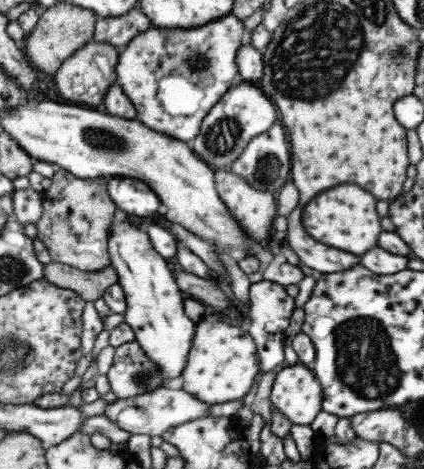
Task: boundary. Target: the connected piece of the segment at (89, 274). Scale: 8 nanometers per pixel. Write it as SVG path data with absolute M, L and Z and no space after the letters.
M44 261L43 277L54 286L73 290L82 300L93 301L117 282L115 270L108 265L99 271L81 271L61 262Z

